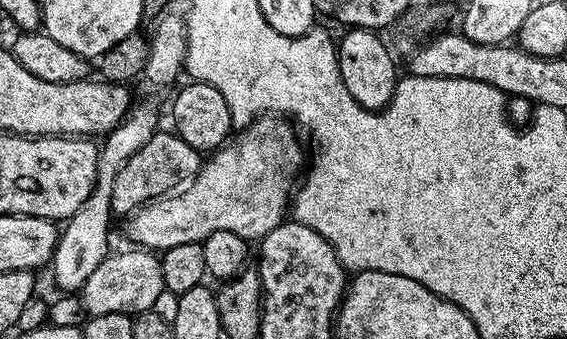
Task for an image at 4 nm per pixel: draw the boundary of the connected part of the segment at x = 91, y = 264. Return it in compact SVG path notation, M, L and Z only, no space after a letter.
M141 103L138 107L136 104L130 110L125 120L116 129L104 136L103 146L97 153L98 173L95 185L91 189L87 201L83 201L83 205L79 205L79 209L75 209L75 213L69 216L64 224L64 227L66 226L65 232L63 230L60 232L57 248L53 251L51 260L53 279L61 286L60 290L62 292L80 292L81 286L87 281L87 277L91 277L91 273L95 273L95 269L99 269L99 265L111 253L109 222L114 222L115 219L113 213L115 177L119 173L119 169L123 169L123 165L127 165L131 156L141 149L152 135L156 135L158 130L156 109L149 103Z

